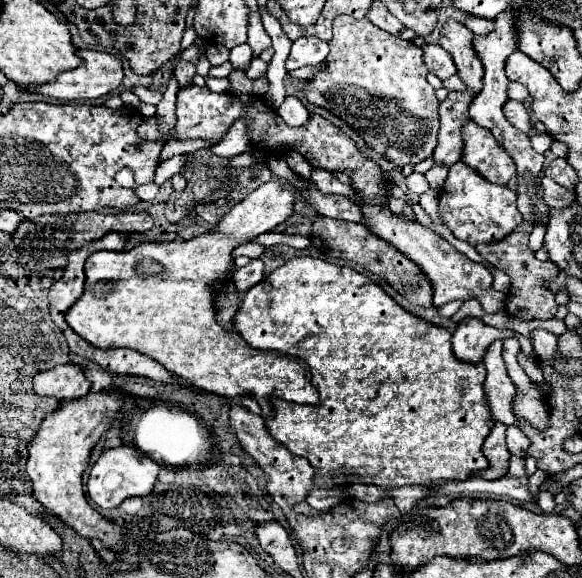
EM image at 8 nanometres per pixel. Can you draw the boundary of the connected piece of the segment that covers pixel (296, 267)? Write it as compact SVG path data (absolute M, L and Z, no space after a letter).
M303 255L295 257L283 267L275 269L271 275L267 275L263 281L259 281L255 287L251 287L239 305L239 311L233 317L233 325L237 333L255 349L267 349L267 351L279 351L287 355L295 355L303 359L313 375L313 385L319 389L319 405L295 405L295 403L283 403L283 401L271 401L275 413L269 421L265 421L267 431L271 437L287 447L293 455L309 459L309 463L317 469L315 473L315 485L323 489L335 489L339 485L353 485L353 483L363 483L363 485L379 485L379 487L403 487L403 485L425 485L427 481L465 481L471 477L473 471L487 469L487 459L481 453L483 441L493 429L491 423L491 413L487 407L485 391L483 391L483 381L485 381L485 367L483 363L477 365L467 365L461 363L453 357L451 351L451 333L447 329L441 329L437 325L431 325L405 309L401 309L379 285L371 283L365 275L357 273L351 267L339 267L331 265L327 261Z

